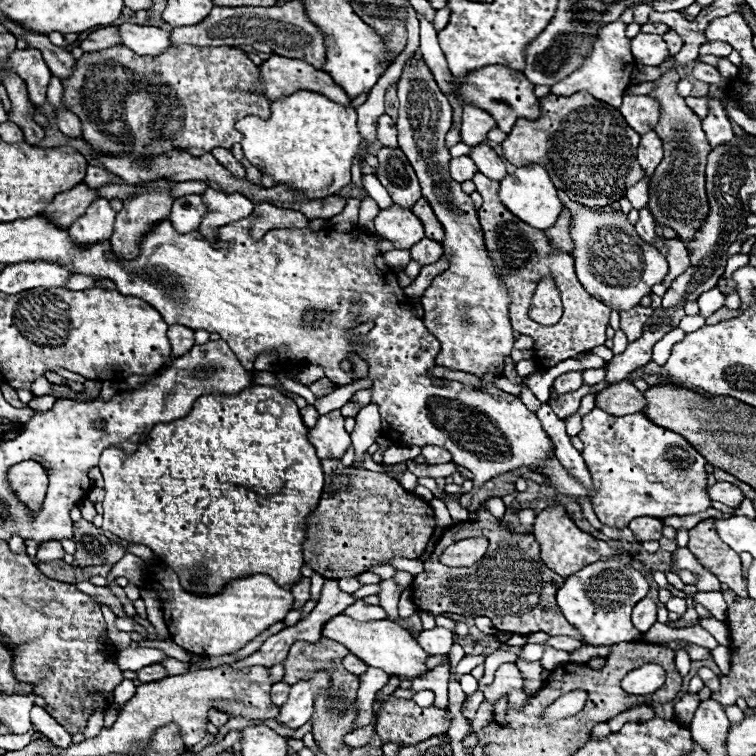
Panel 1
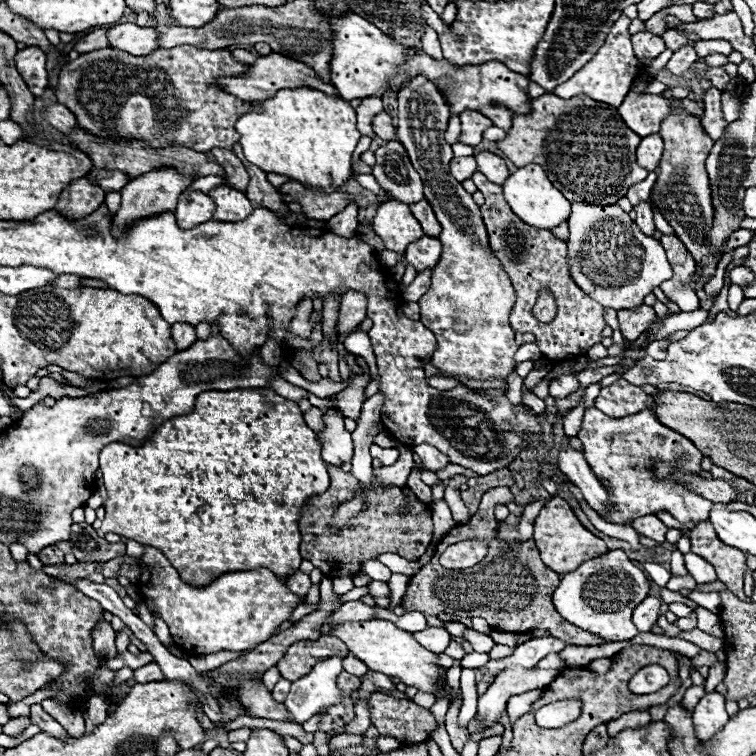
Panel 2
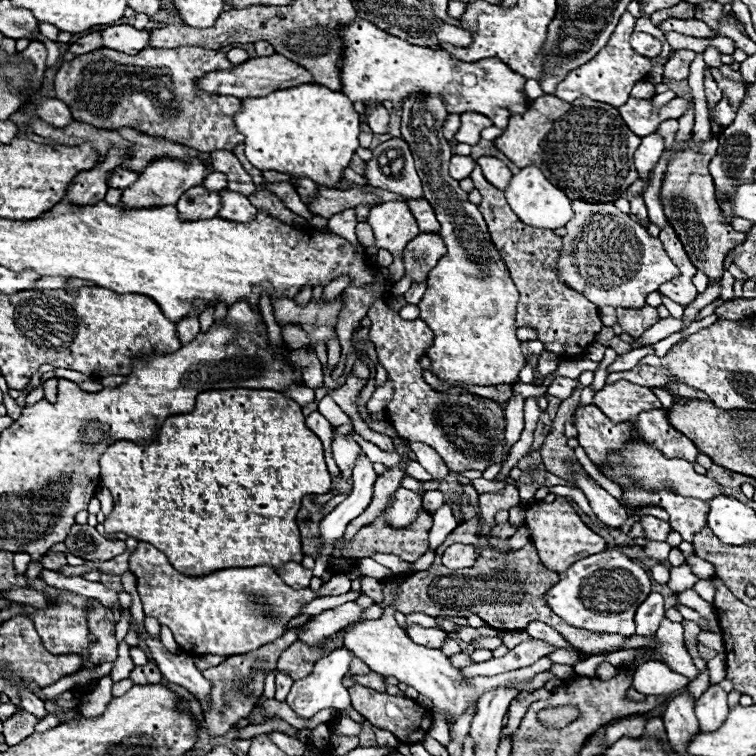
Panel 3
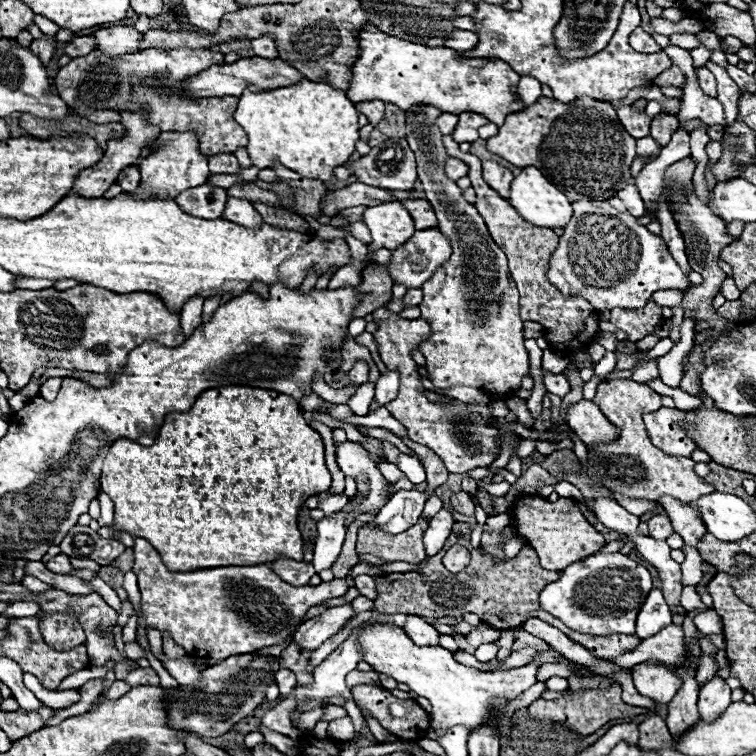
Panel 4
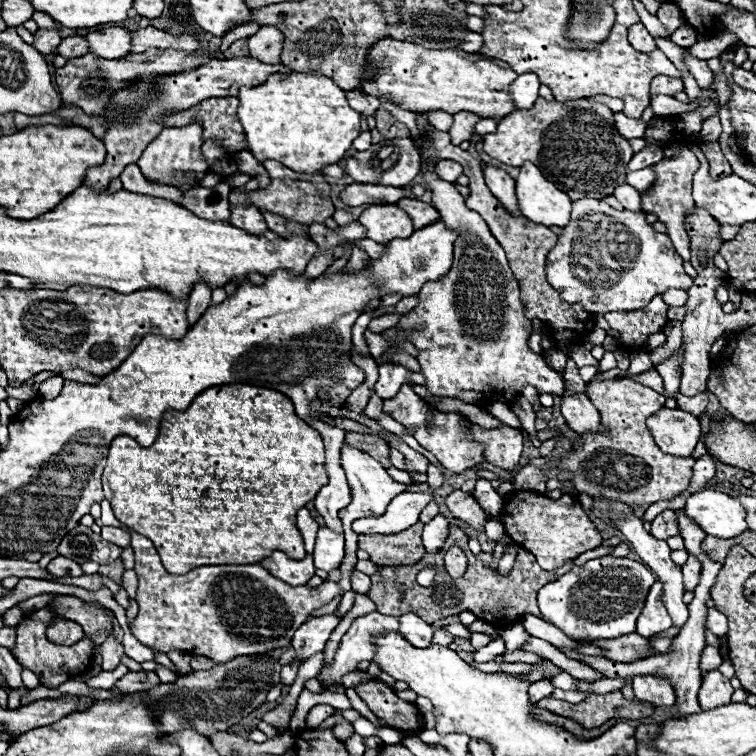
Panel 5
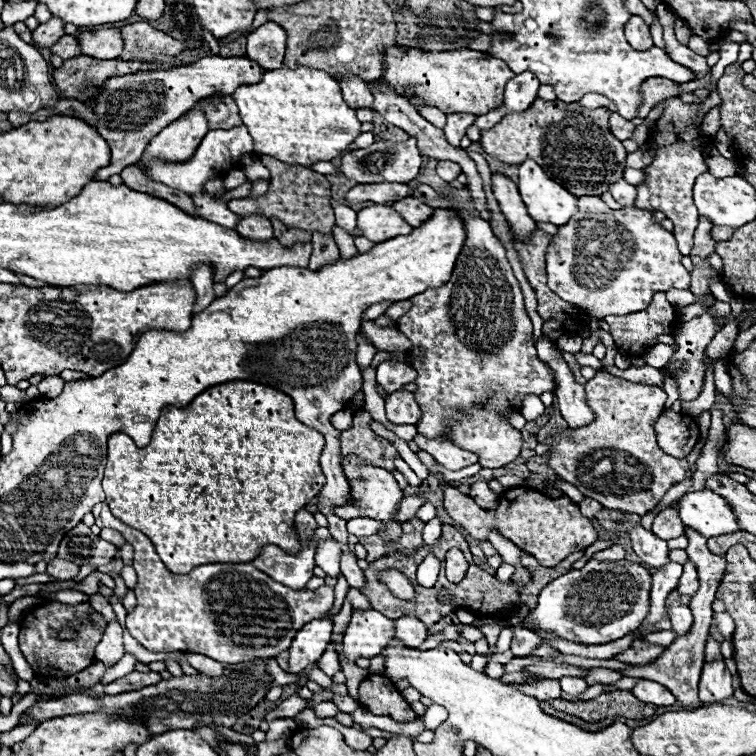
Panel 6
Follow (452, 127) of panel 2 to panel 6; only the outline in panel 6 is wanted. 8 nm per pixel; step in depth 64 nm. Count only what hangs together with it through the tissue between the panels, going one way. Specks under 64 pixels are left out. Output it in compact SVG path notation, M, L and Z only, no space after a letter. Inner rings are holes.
M420 106L418 112L420 112L430 124L434 124L436 128L444 128L444 124L446 124L446 114L444 114L442 110L432 108L432 106Z

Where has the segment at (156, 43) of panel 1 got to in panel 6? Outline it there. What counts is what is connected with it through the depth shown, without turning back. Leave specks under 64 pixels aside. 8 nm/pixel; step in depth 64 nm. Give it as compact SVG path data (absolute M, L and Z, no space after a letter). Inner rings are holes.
M118 28L82 32L76 38L82 46L82 54L86 54L86 56L112 60L112 58L118 58L122 52L122 36L120 36Z

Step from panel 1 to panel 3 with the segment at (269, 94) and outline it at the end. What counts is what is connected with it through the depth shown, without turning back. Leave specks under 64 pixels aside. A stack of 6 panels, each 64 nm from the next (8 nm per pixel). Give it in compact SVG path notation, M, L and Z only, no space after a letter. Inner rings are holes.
M272 54L272 56L258 56L252 58L244 64L238 64L232 70L220 70L220 72L210 72L208 76L200 78L200 88L206 92L216 92L216 94L230 94L236 96L240 100L244 100L246 96L268 96L276 90L284 90L284 88L292 88L292 86L300 86L300 84L314 84L312 74L302 68L300 64L280 56L280 54Z

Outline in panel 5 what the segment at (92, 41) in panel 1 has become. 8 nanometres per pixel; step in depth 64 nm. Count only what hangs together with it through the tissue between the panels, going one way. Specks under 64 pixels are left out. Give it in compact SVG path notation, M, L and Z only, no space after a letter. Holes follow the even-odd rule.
M70 36L64 38L58 46L58 54L64 58L76 58L76 56L84 56L88 54L88 40L84 40L82 36Z

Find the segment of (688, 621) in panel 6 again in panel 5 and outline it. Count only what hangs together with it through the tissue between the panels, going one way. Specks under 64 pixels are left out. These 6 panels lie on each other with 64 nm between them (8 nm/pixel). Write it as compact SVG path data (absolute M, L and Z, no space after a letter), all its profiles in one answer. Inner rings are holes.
M612 514L612 516L608 516L608 520L610 520L612 528L624 532L624 536L628 538L628 542L630 542L632 548L636 550L636 554L642 558L642 562L644 562L646 566L650 566L652 572L662 580L662 584L664 584L664 594L662 594L664 606L668 608L668 614L672 616L674 626L682 628L684 622L688 620L688 608L686 608L686 604L682 602L682 594L684 594L682 572L680 572L680 566L670 560L670 548L668 548L668 544L666 544L666 540L656 540L654 536L650 536L650 532L646 532L646 530L642 528L642 522L644 522L642 518L636 518L636 516L616 516L616 514Z

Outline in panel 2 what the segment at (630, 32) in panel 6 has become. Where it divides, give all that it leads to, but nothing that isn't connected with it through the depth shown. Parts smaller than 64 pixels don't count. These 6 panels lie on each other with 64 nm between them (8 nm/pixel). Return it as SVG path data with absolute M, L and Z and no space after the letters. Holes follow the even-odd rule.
M638 32L632 36L632 44L634 44L634 54L636 58L640 58L642 64L650 64L650 60L654 60L656 56L660 56L666 50L666 44L660 36L652 34L652 32Z

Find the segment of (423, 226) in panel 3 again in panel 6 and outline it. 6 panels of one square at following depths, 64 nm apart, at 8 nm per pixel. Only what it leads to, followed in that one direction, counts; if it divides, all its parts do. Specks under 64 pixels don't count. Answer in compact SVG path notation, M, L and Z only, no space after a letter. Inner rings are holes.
M406 196L398 202L392 204L396 212L400 212L404 216L404 220L410 224L410 226L420 226L424 220L428 220L432 214L434 214L434 208L422 204L418 198L412 198L412 196Z

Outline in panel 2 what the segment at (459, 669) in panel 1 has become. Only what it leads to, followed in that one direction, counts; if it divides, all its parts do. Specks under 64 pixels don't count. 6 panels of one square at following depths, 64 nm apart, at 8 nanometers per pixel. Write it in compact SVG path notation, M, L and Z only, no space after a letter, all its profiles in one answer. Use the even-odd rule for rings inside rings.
M472 652L472 654L466 654L466 656L462 658L462 668L480 668L480 666L484 666L488 660L490 660L488 652L484 652L484 654Z

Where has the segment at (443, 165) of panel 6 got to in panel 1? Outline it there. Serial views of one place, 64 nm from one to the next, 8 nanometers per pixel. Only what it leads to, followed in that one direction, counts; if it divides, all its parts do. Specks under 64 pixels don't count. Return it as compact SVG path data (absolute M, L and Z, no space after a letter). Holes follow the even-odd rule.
M458 156L450 160L450 168L448 168L452 180L456 182L464 182L464 180L472 180L472 176L478 172L476 164L470 160L470 156Z

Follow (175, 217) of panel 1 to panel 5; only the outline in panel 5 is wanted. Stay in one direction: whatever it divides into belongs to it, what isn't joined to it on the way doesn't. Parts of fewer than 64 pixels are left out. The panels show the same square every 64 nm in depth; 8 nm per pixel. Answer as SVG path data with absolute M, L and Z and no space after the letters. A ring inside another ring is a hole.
M218 184L214 188L196 186L182 194L182 206L200 218L226 222L230 214L226 194L230 194L230 186L226 184Z

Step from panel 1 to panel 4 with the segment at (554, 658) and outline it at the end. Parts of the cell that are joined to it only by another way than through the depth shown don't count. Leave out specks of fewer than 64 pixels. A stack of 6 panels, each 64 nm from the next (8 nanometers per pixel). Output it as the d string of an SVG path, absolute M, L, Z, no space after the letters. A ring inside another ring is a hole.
M368 624L358 634L358 646L364 656L364 662L372 666L374 672L396 678L402 684L408 684L418 696L424 696L432 704L432 728L452 728L468 726L474 730L484 720L490 718L490 698L504 696L512 702L526 688L536 684L536 672L542 662L532 662L512 670L500 672L478 672L474 668L454 662L452 652L442 646L416 646L406 636L406 632L394 624Z

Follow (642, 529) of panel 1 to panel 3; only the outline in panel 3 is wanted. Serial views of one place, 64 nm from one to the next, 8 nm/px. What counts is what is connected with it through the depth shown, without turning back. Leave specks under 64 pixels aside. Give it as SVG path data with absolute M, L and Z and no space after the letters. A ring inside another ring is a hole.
M640 516L638 520L646 532L646 538L648 540L654 540L654 542L666 542L666 536L670 534L670 524L656 518L656 516Z

